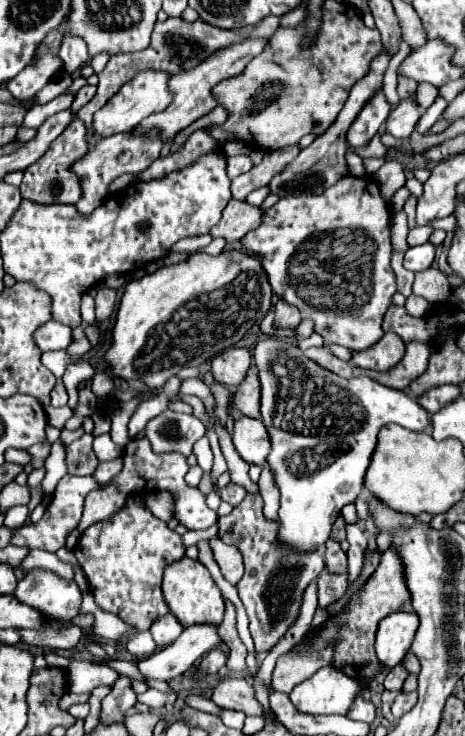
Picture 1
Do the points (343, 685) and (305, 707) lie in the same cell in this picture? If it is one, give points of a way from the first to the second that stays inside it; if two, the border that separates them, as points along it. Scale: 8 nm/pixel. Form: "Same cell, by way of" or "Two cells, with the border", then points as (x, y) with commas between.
Same cell, by way of (306, 706)

